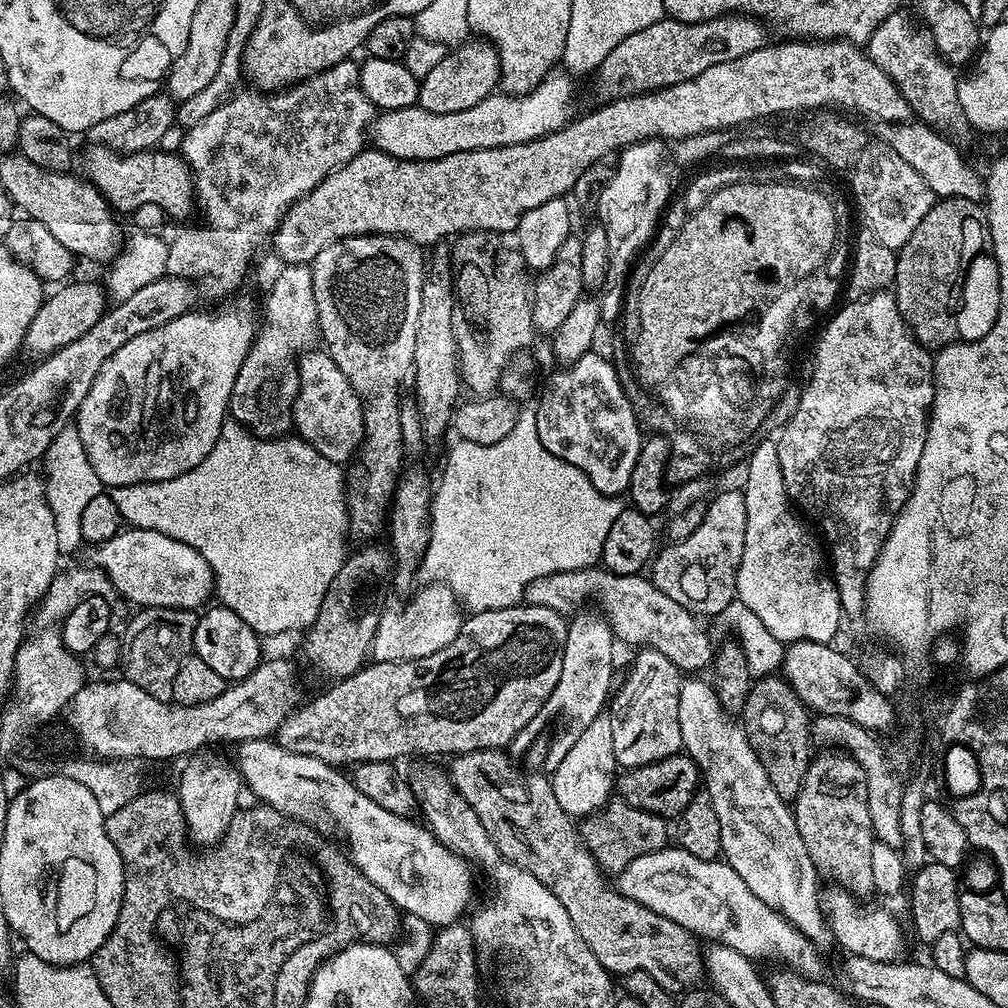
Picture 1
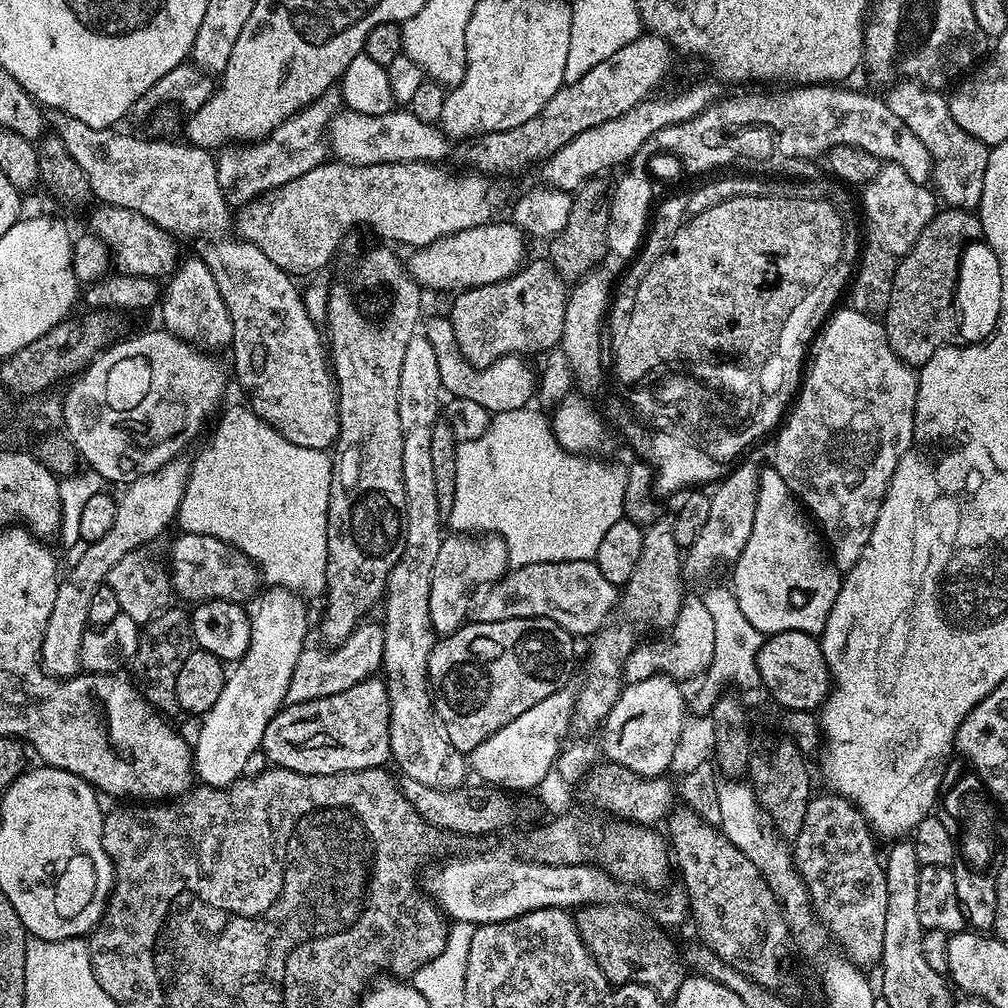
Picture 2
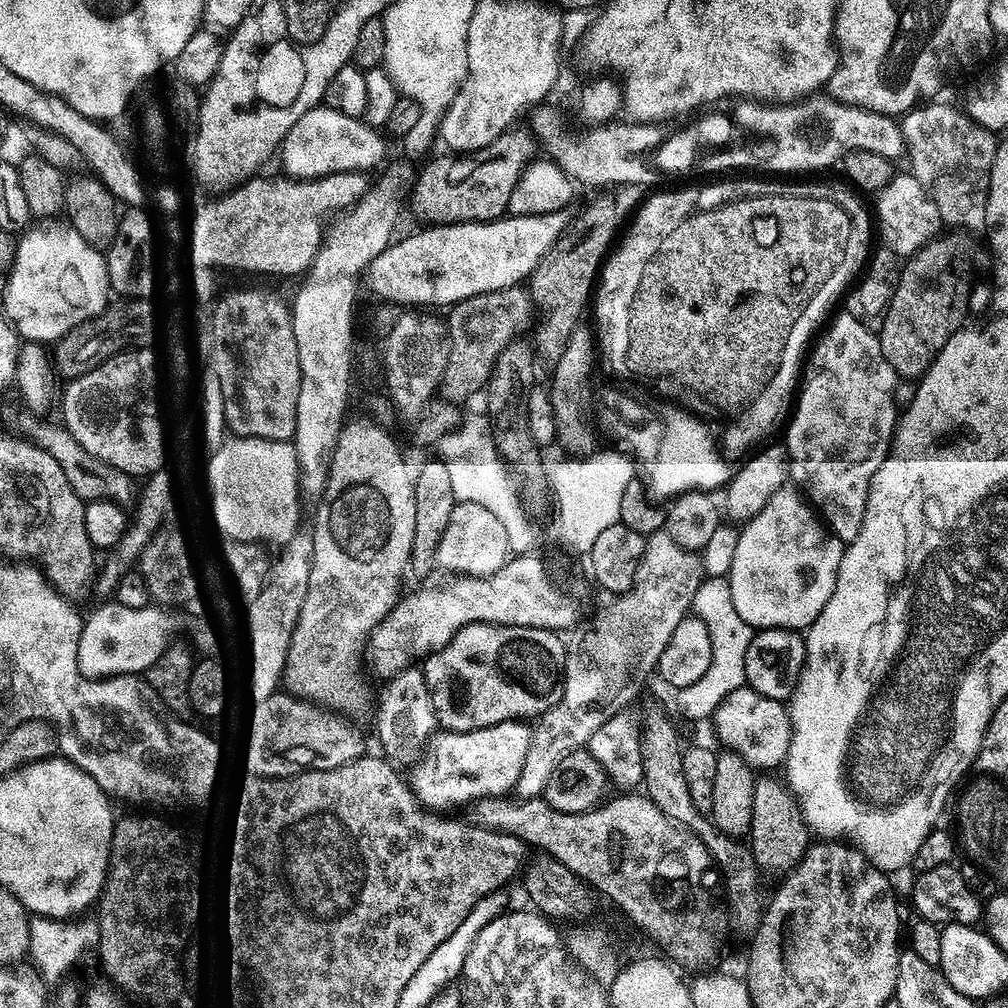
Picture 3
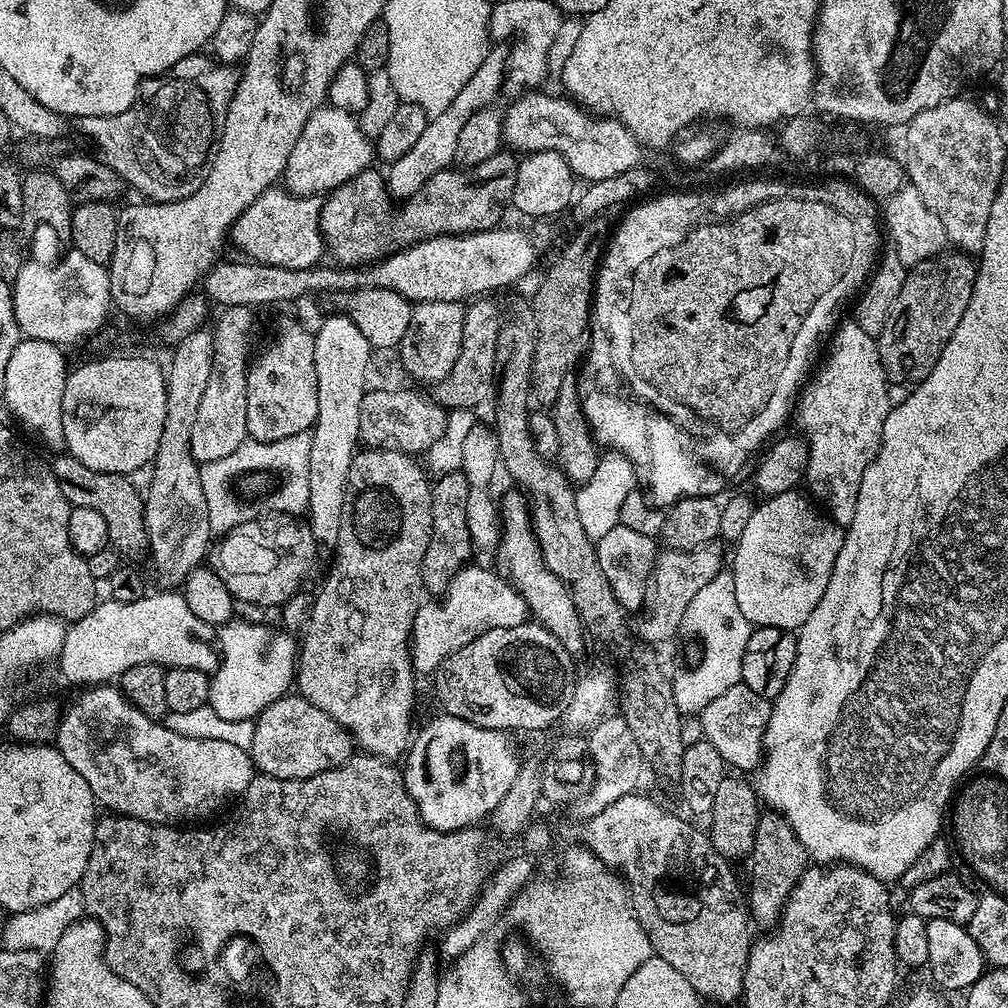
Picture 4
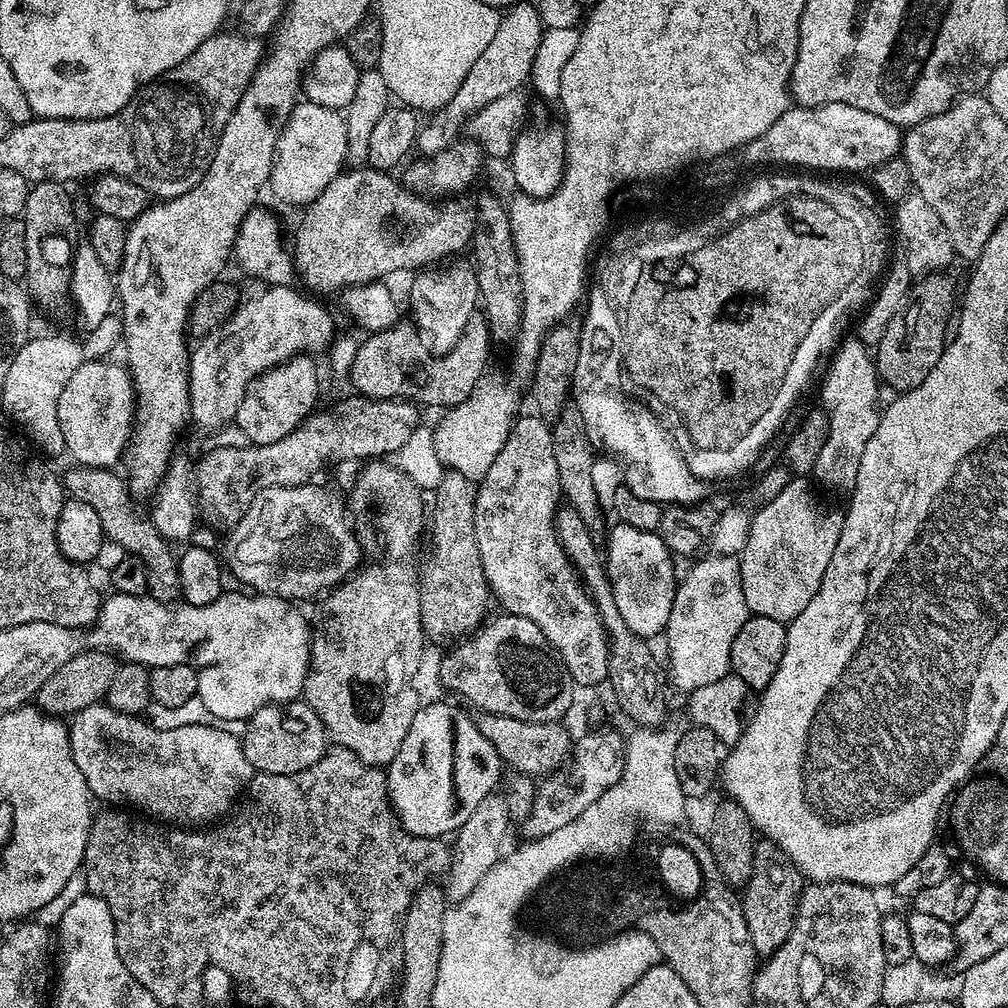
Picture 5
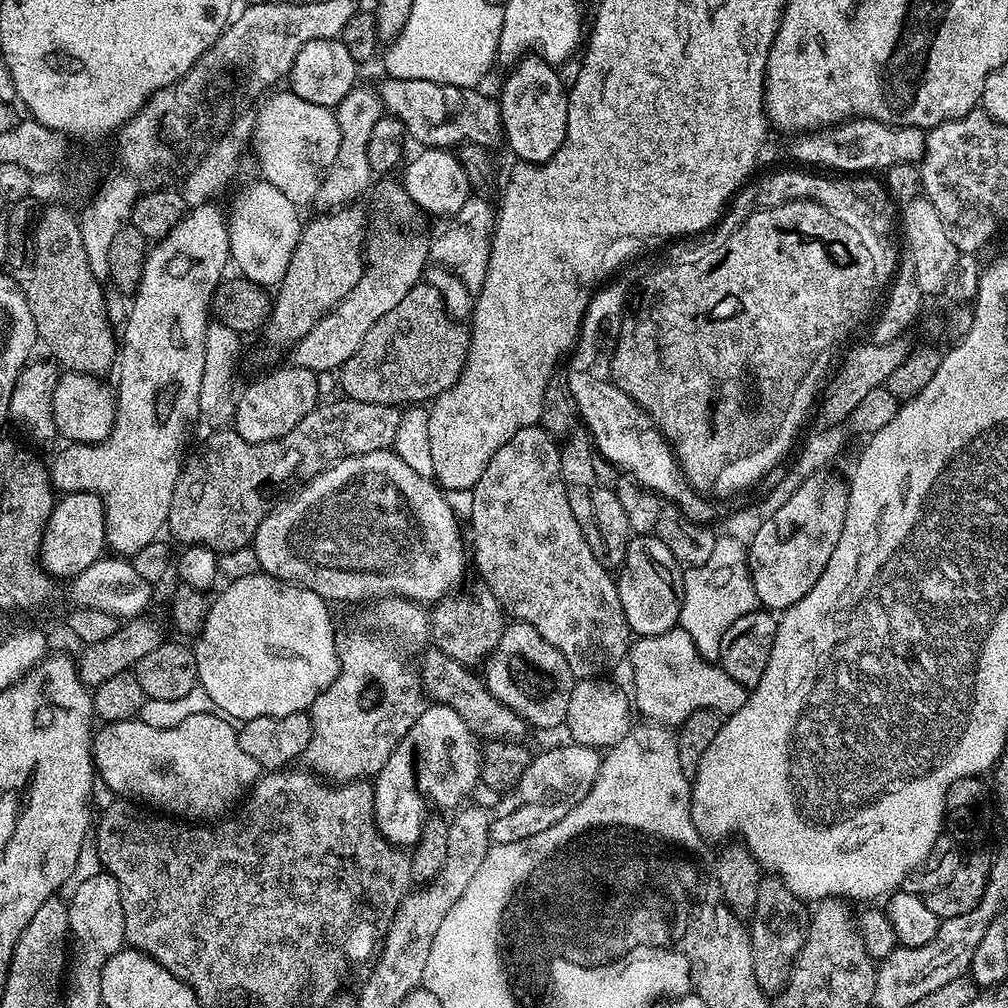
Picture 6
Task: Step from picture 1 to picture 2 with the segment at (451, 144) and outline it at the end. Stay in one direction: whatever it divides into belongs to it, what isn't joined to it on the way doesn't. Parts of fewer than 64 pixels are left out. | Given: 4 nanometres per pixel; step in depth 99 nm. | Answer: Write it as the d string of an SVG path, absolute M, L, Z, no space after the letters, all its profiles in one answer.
M344 110L333 116L330 125L331 155L346 164L393 164L415 160L440 162L448 152L448 144L449 137L442 127L431 120L418 118L410 110L393 110L377 116Z

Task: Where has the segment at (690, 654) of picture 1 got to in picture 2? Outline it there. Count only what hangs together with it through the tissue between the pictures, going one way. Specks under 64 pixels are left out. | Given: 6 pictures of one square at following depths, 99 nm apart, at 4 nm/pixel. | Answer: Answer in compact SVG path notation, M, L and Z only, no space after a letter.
M595 559L567 560L566 562L538 562L530 566L515 568L509 571L496 585L493 585L477 612L474 612L475 621L498 622L509 621L510 618L550 618L558 622L574 638L580 636L591 637L609 623L608 615L618 608L618 588L602 574Z

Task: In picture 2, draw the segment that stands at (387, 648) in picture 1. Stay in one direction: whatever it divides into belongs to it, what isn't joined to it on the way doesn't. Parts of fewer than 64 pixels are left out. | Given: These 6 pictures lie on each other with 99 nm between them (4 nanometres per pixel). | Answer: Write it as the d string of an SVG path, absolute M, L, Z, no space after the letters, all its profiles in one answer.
M451 534L444 539L434 562L430 588L430 618L433 631L445 636L463 627L469 617L466 594L478 587L497 583L509 569L508 547L503 539L495 534L469 536Z

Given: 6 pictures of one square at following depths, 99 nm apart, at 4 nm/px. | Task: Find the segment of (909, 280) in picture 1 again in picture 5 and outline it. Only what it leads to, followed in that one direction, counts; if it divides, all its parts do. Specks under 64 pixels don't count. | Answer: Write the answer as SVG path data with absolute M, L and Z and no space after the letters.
M943 271L931 272L913 283L899 314L890 320L880 344L874 348L874 363L879 379L896 387L899 393L909 392L911 388L926 382L926 374L938 366L938 358L942 358L944 353L945 341L950 336L948 319L951 316L953 319L958 304L958 288L956 292L955 282L944 275L948 274Z

